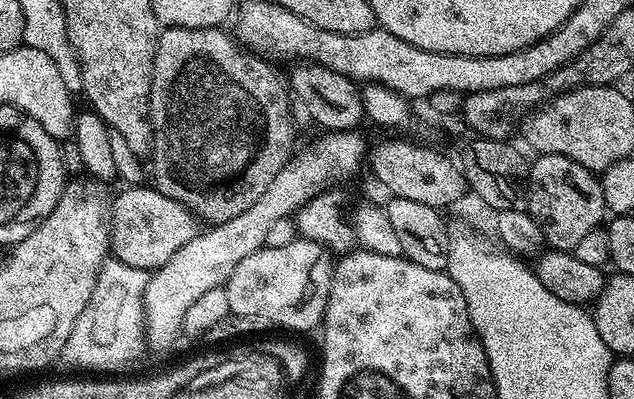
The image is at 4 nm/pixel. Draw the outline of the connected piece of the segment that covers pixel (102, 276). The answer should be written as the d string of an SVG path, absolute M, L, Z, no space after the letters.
M115 258L105 259L96 274L96 285L70 330L70 338L66 338L63 363L93 368L96 374L108 374L111 368L130 363L144 344L143 298L148 278L145 269L126 266Z

